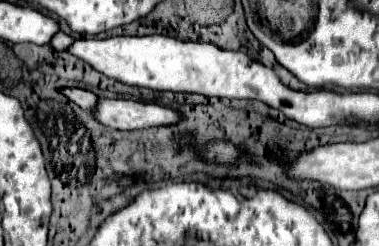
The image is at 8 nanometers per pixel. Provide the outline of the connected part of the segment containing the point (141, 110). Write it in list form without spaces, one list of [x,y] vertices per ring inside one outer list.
[[[98,97],[92,115],[104,127],[120,131],[144,129],[152,125],[172,125],[180,117],[180,113],[160,107],[156,103],[140,103],[130,99],[108,99],[108,97]]]

